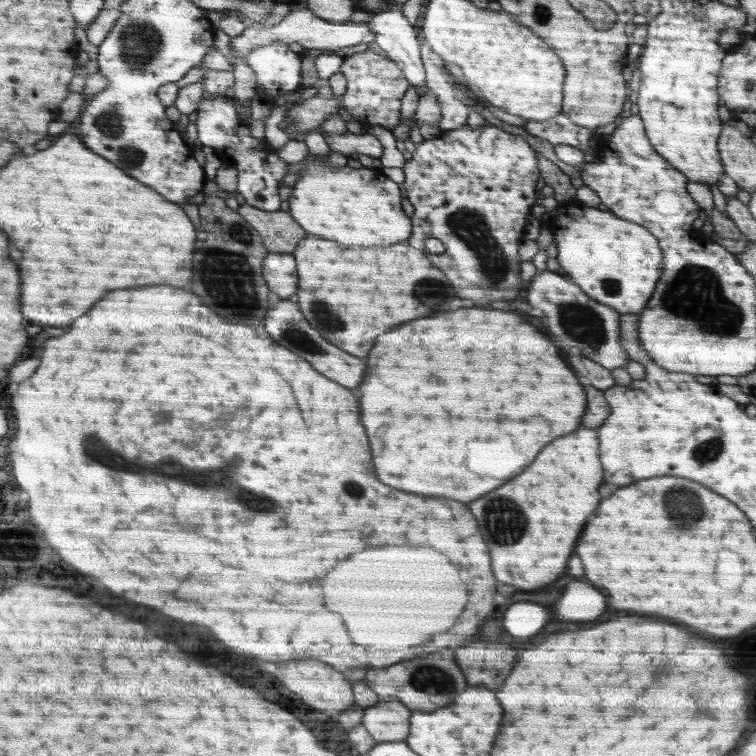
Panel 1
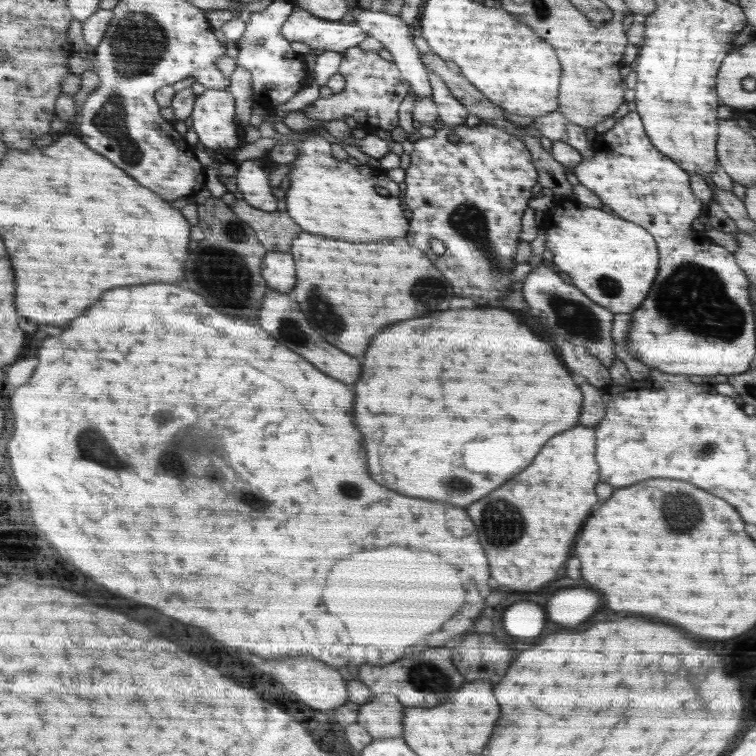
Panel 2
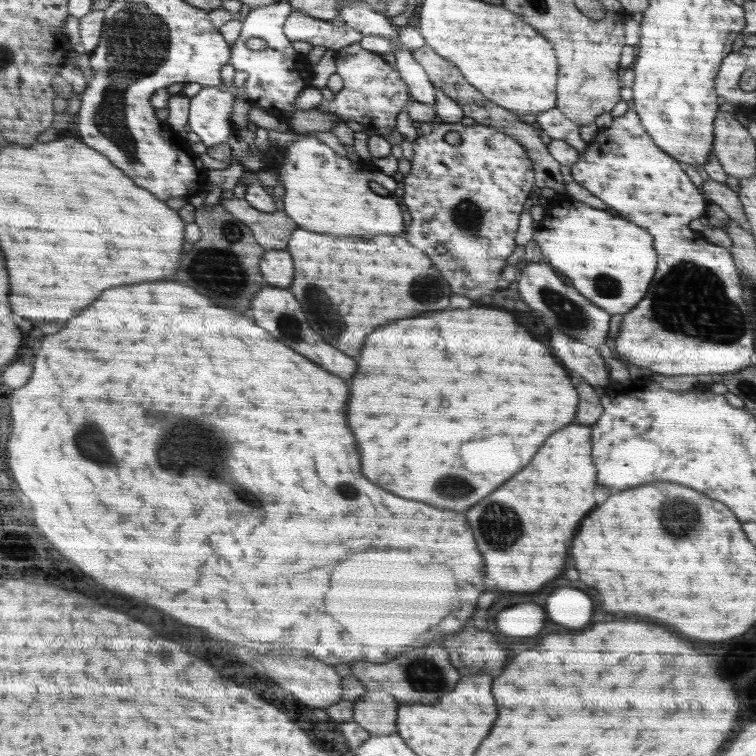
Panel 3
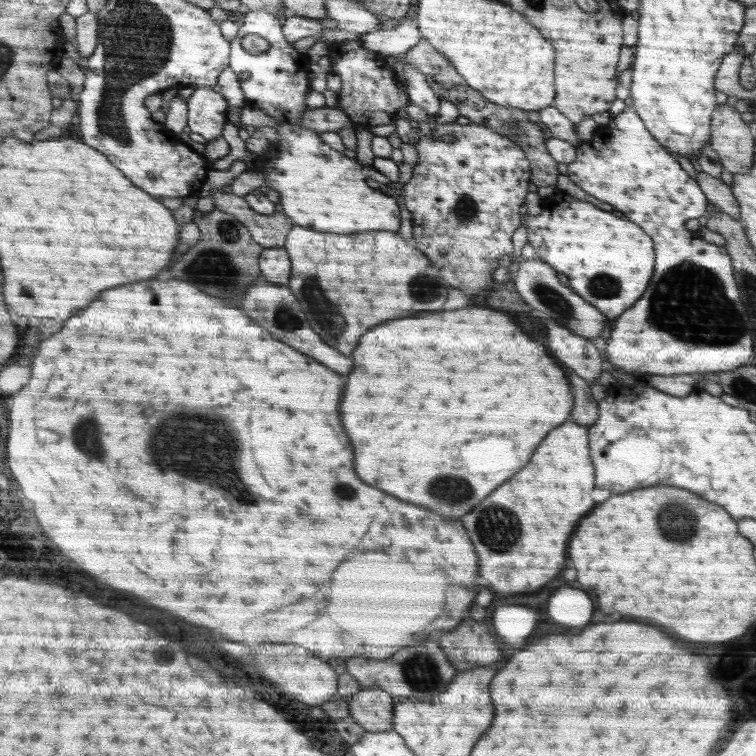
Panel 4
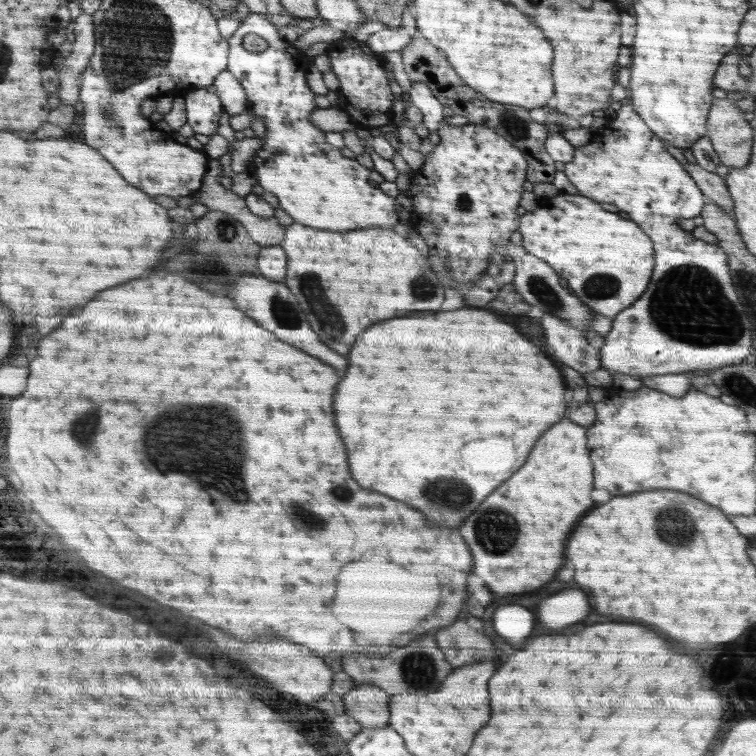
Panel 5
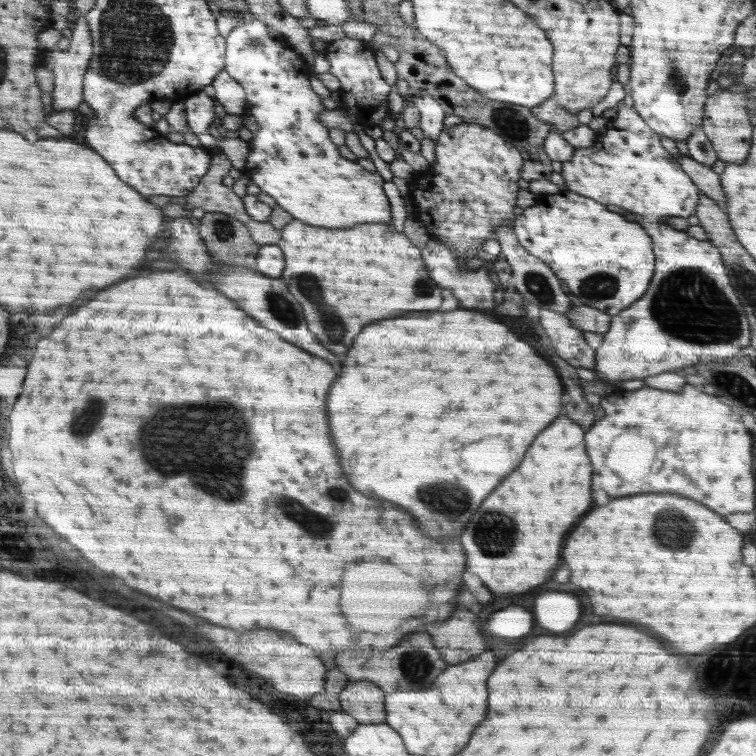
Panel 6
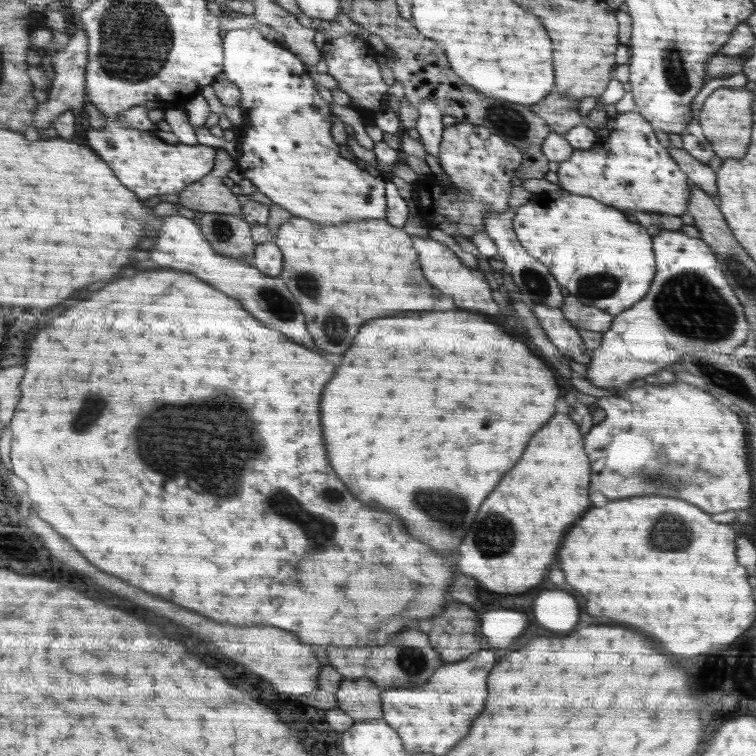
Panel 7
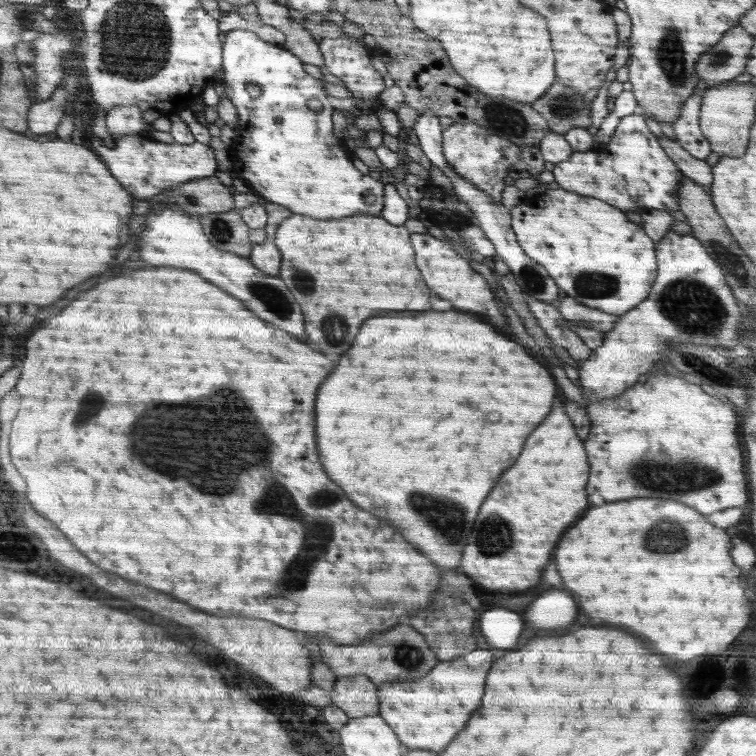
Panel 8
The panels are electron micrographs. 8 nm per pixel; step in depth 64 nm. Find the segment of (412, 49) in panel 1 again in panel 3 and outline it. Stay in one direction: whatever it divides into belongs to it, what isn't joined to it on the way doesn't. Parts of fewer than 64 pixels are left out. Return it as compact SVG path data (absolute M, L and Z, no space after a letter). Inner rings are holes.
M363 1L340 4L340 18L346 28L354 28L363 35L383 36L388 40L395 40L400 33L400 27L392 26L391 18L374 12L371 6ZM402 47L394 52L396 56L396 67L400 69L402 77L408 85L411 100L422 101L434 109L436 88L430 82L424 67L420 66L412 58L413 51L412 49Z

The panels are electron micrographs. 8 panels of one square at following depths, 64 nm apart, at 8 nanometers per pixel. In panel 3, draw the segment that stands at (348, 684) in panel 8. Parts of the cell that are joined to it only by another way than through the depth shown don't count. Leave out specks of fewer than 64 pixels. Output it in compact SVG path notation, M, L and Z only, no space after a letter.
M382 689L376 692L367 691L353 705L353 721L370 735L397 734L400 703L392 693Z

